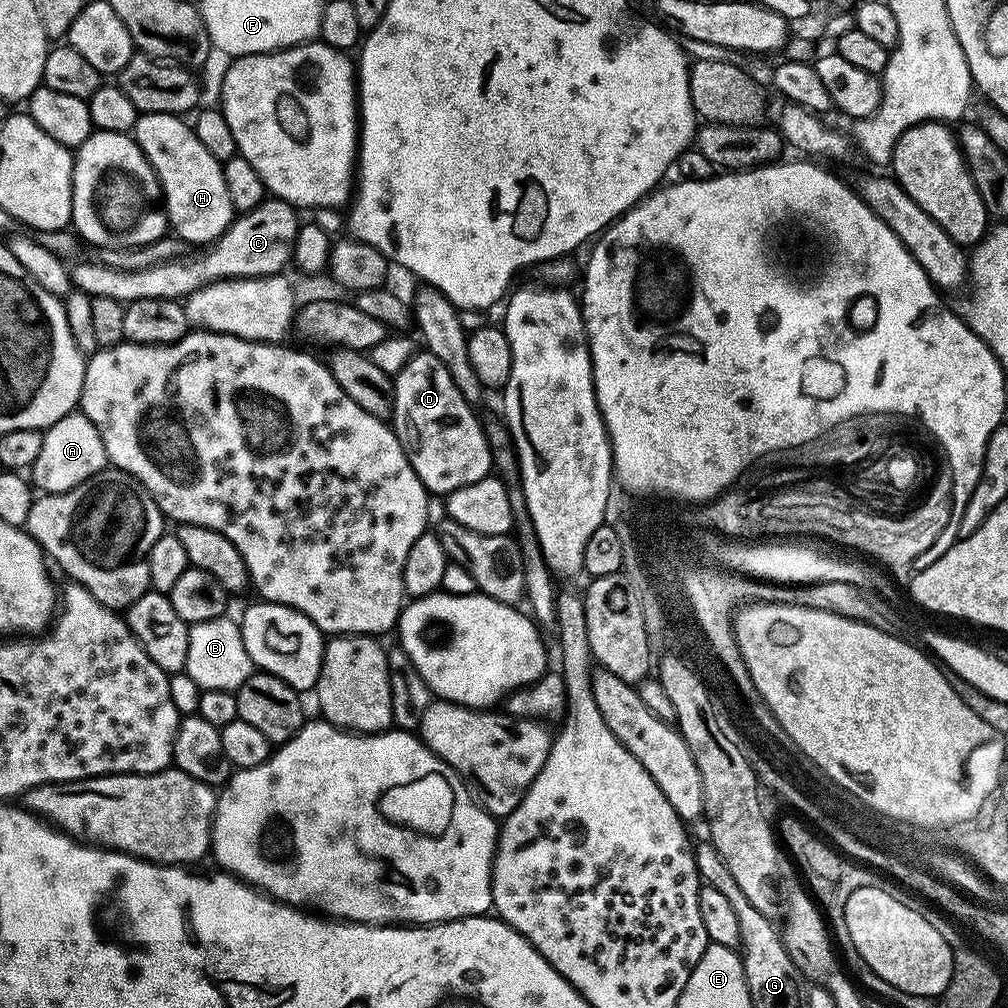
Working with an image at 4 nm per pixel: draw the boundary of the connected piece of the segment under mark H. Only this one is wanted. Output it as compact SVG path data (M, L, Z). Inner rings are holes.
M153 112L143 113L137 119L136 126L134 129L134 139L136 145L146 154L146 158L150 162L150 166L156 171L156 177L160 179L160 190L164 197L164 210L168 214L168 222L171 231L175 235L180 236L188 243L189 246L207 246L220 239L220 236L225 232L227 228L232 225L234 219L234 213L232 210L232 203L230 202L230 194L226 194L226 178L224 177L224 169L222 167L221 161L214 158L214 154L210 154L210 150L206 150L206 146L202 146L202 142L198 142L193 125L188 124L187 119L181 118L180 116L171 116L170 114L154 114Z

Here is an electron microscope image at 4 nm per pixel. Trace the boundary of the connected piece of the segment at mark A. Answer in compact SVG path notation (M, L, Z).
M73 410L43 429L42 450L38 458L34 458L30 469L30 480L41 493L65 492L74 490L82 482L94 478L97 474L109 467L106 446L102 446L102 438L83 412Z

